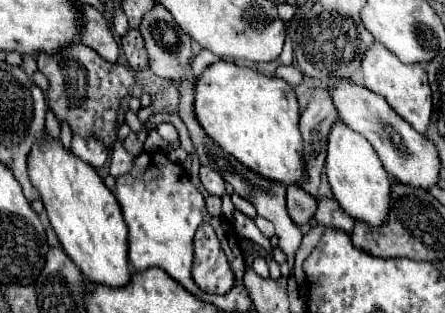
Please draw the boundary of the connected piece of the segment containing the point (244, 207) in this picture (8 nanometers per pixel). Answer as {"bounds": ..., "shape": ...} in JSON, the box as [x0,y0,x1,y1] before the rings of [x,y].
{"bounds":[232,193,256,217],"shape":[[[232,193],[232,203],[234,203],[234,207],[240,209],[244,215],[248,215],[248,217],[254,217],[254,215],[256,215],[256,209],[252,209],[252,205],[250,205],[246,199],[242,199],[238,193]]]}

